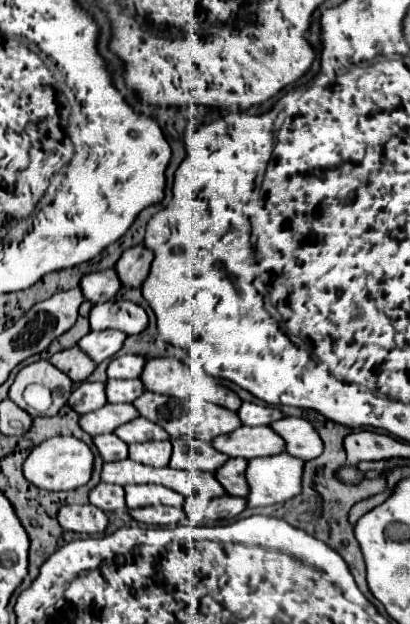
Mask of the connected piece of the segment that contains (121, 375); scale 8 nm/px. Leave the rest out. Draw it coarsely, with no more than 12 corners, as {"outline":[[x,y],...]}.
{"outline":[[118,355],[108,365],[110,379],[136,379],[146,357]]}

